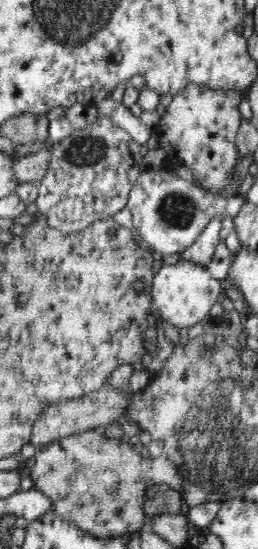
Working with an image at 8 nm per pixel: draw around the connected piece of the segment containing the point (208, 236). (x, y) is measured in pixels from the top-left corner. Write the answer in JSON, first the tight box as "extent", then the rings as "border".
{"extent":[180,216,223,265],"border":[[[223,216],[212,218],[212,222],[206,225],[202,232],[198,235],[196,242],[186,248],[184,252],[180,252],[180,260],[192,261],[200,265],[210,264],[216,246],[221,243],[220,230],[222,230]]]}

